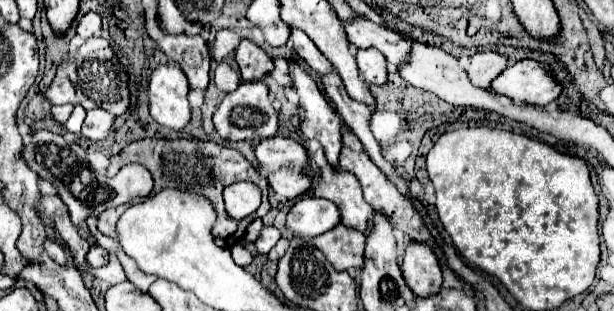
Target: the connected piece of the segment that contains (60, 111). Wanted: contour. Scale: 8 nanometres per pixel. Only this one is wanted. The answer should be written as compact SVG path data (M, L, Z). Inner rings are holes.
M65 104L65 106L51 106L49 114L51 114L51 118L55 118L59 124L65 124L67 118L69 118L69 114L71 114L71 110L73 110L73 104Z

